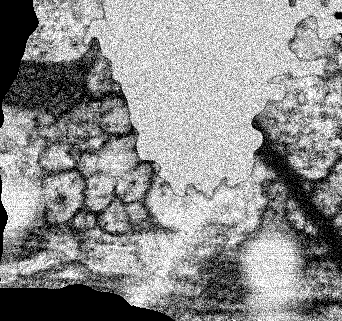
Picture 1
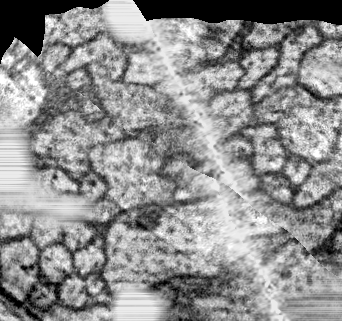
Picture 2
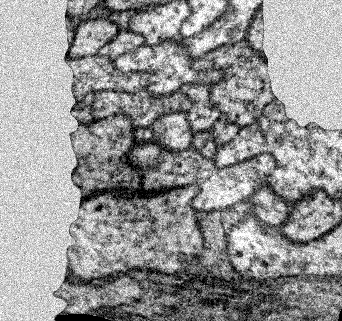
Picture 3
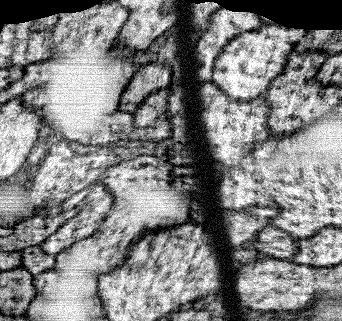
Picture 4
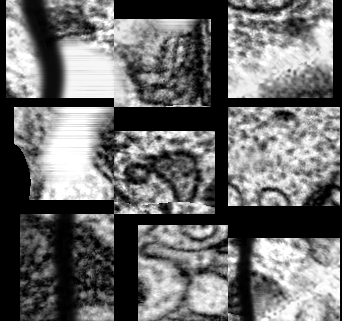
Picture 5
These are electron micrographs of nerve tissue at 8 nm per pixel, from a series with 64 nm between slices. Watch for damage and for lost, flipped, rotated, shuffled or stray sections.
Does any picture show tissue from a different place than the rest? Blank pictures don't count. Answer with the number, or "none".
5

